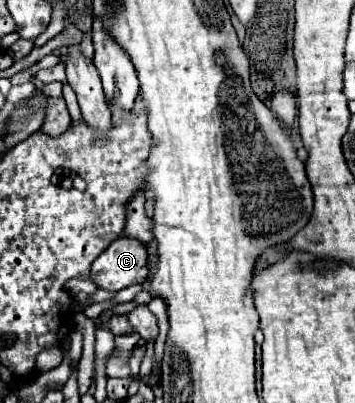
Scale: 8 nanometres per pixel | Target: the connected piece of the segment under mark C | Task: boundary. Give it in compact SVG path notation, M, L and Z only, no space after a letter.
M117 238L109 248L91 264L89 278L97 288L123 290L133 284L141 284L147 278L147 250L139 240Z

